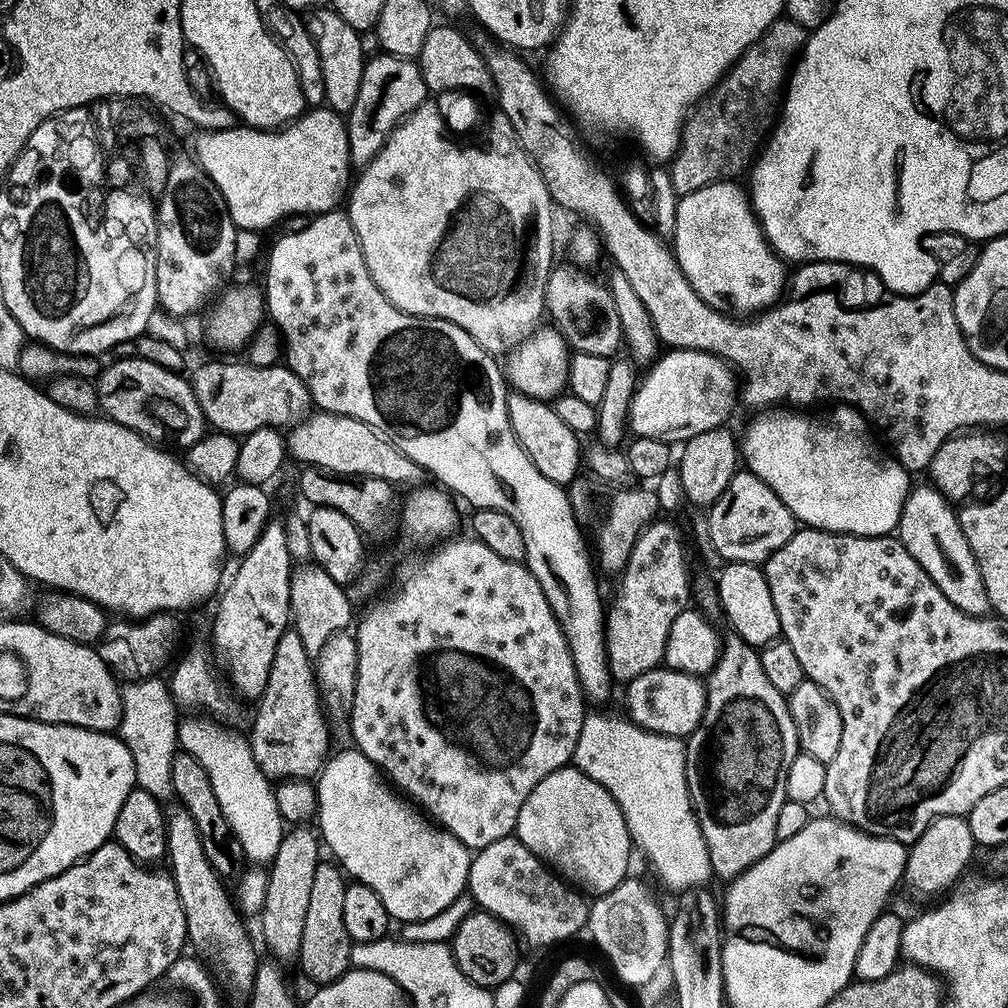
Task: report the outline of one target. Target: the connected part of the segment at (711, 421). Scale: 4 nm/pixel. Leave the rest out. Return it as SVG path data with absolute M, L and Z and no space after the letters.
M675 348L661 353L636 385L628 410L629 429L637 436L683 444L703 431L723 427L728 422L727 418L732 410L730 388L734 382L730 374L732 375L731 369L723 359L706 351Z

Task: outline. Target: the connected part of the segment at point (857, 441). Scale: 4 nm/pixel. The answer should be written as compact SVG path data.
M851 406L833 409L825 420L803 416L800 410L764 410L753 415L756 417L749 422L744 440L742 436L738 444L743 463L755 476L762 478L762 482L782 498L782 502L786 502L801 525L827 532L849 532L855 536L895 533L910 491L910 473L899 460L880 453L877 437L870 431L870 425L860 411Z

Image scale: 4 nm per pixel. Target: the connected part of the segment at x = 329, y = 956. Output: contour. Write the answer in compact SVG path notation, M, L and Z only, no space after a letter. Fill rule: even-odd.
M320 862L317 870L314 871L314 880L311 883L310 899L307 903L306 920L303 923L301 948L298 955L298 963L300 962L300 968L304 971L305 978L314 981L314 984L318 986L336 981L342 973L349 971L351 965L353 943L346 934L346 926L342 919L342 909L346 898L346 876L339 863L331 863Z

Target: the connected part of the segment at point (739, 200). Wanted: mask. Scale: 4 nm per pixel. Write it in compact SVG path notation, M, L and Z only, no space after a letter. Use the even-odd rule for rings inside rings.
M731 179L720 180L717 184L702 186L694 194L686 194L678 199L678 210L674 218L674 234L670 237L670 247L676 257L676 265L682 270L686 282L710 307L725 314L759 314L772 307L781 299L786 288L785 261L776 255L768 245L764 231L752 211L749 193L744 192Z

